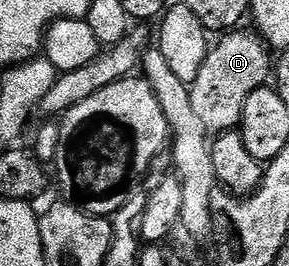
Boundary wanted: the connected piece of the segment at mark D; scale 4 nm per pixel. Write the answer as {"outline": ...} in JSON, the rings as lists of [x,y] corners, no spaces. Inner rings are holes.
{"outline":[[[233,30],[222,35],[218,39],[221,41],[210,47],[199,70],[199,78],[195,78],[189,90],[191,106],[209,134],[234,131],[240,125],[247,98],[251,98],[253,91],[262,87],[268,81],[265,79],[271,76],[271,52],[265,41],[252,31],[241,31]]]}

